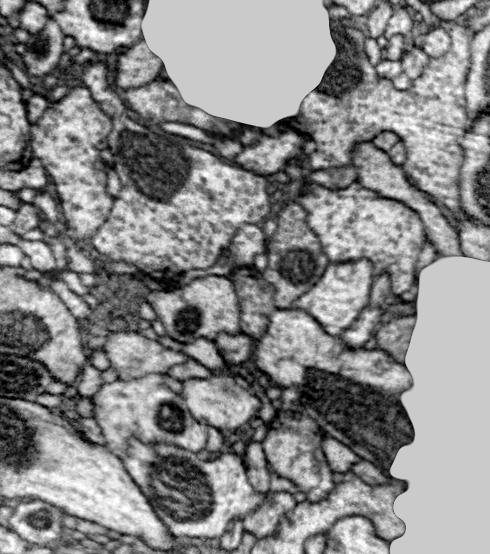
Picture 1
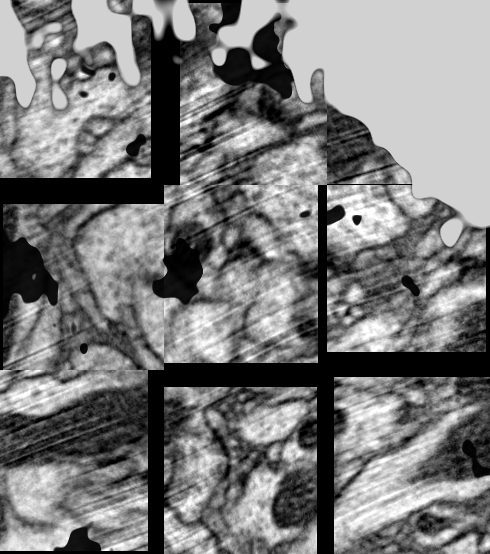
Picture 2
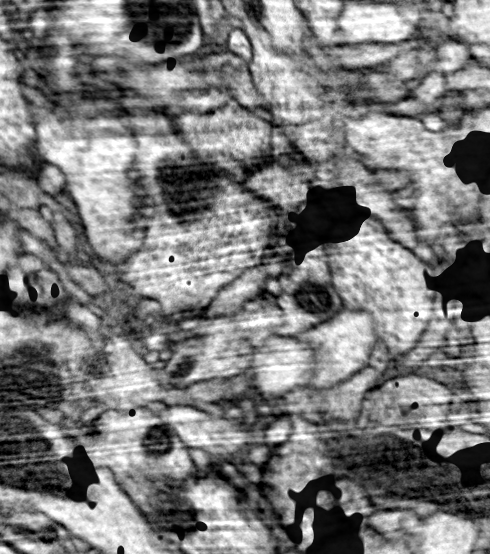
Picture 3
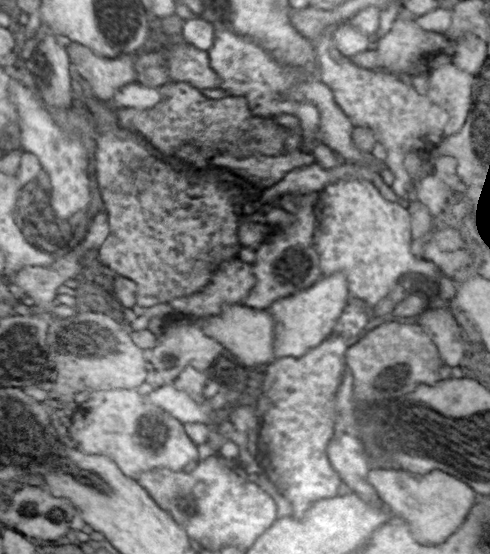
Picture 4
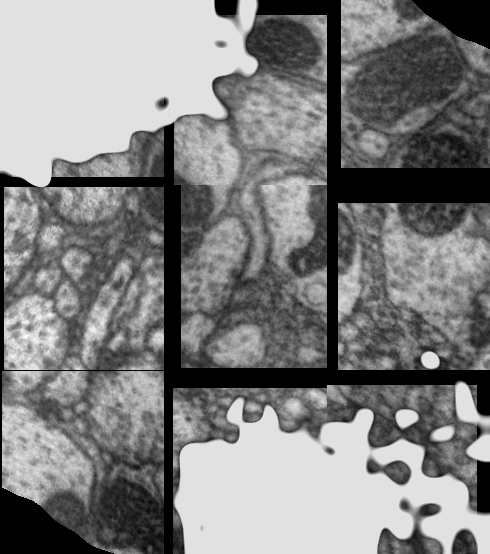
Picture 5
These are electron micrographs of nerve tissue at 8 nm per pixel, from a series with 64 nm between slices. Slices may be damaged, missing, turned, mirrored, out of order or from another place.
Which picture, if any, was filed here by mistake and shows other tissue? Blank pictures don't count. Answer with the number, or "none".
5

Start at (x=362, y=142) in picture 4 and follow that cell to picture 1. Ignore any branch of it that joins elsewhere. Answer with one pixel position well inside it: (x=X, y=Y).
(x=385, y=140)

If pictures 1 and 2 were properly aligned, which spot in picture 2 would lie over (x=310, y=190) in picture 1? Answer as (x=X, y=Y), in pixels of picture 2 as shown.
(x=206, y=167)

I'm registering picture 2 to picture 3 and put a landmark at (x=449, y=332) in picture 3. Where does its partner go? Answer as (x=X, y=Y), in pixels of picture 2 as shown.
(x=68, y=289)

